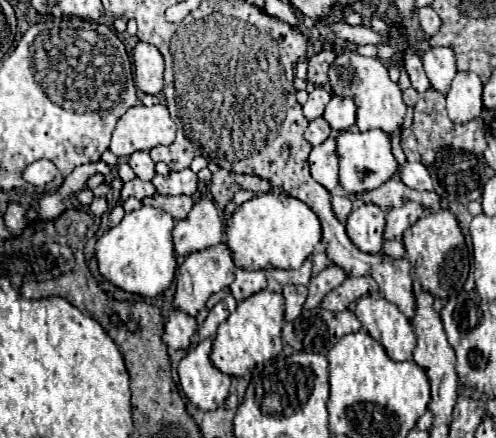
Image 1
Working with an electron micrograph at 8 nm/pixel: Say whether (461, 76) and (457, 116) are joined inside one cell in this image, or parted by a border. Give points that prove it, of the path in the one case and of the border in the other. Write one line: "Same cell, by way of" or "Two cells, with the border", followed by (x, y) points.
Same cell, by way of (462, 97)

